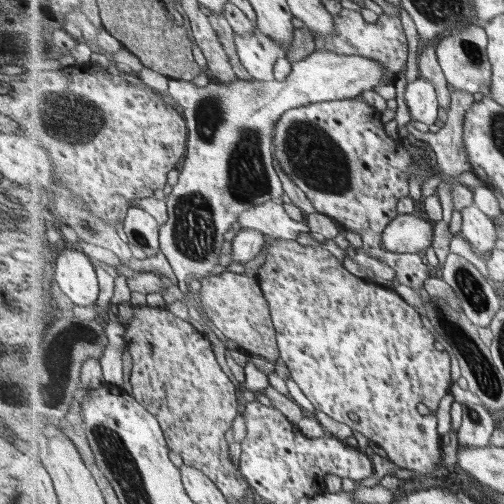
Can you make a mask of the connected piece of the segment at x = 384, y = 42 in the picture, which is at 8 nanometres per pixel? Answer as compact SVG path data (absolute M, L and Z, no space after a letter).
M341 8L338 15L335 15L336 32L326 38L323 48L338 55L359 55L376 60L386 66L386 78L384 85L394 82L395 77L407 66L407 36L404 29L404 22L401 17L387 16L382 13L374 23L367 22L359 10Z

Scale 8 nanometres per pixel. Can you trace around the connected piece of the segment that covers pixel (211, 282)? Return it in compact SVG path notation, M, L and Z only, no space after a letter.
M225 271L209 277L202 277L200 291L196 297L208 319L223 335L238 344L239 350L256 355L275 364L280 358L277 332L273 326L269 301L265 298L257 278Z

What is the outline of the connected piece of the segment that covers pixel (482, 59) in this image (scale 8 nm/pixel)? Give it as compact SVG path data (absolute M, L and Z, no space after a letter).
M471 22L445 36L437 42L437 54L446 79L456 90L464 90L478 97L489 97L491 94L493 67L488 55L489 37L483 24Z

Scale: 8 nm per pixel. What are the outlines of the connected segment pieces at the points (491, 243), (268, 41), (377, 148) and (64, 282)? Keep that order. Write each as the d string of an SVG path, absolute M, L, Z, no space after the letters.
M476 205L468 206L460 212L462 216L461 232L476 251L490 256L494 252L495 244L497 244L494 219Z
M257 23L254 34L246 34L246 36L243 36L242 34L236 34L236 32L234 32L233 36L237 54L247 72L259 80L275 80L275 63L279 59L285 58L287 50L284 46L277 44L276 40L273 40L271 36L265 34L257 27Z
M359 95L356 99L332 100L315 104L309 103L305 106L288 110L279 118L279 121L277 122L274 143L276 146L274 151L275 158L279 161L281 169L295 182L296 186L304 192L317 212L328 215L330 218L335 219L344 229L348 229L360 235L363 239L363 249L367 252L367 254L372 258L378 259L379 261L382 261L386 265L390 266L395 272L395 277L401 284L414 289L416 292L421 290L421 288L425 288L425 282L433 276L433 269L431 266L429 264L425 264L425 262L423 262L423 258L417 254L391 252L389 249L384 247L382 239L382 234L385 232L385 229L388 228L391 222L396 220L396 218L400 215L400 212L398 211L399 201L402 198L410 196L410 174L412 173L412 164L414 164L414 162L418 164L418 168L420 168L419 177L421 177L422 181L431 176L431 166L429 166L429 162L425 160L426 155L421 148L414 145L404 147L402 139L398 138L395 140L395 138L387 136L385 126L383 126L383 120L381 120L381 111L377 110L375 106L371 106L371 104L369 104L369 102L367 102L367 100L365 100L365 98L361 95Z
M63 245L56 269L57 286L66 303L79 306L97 304L100 295L97 263L89 255Z

